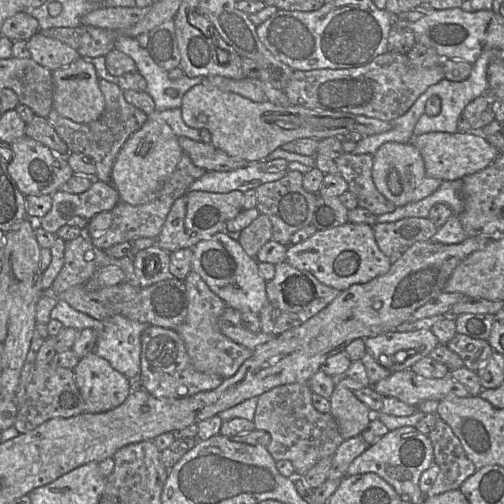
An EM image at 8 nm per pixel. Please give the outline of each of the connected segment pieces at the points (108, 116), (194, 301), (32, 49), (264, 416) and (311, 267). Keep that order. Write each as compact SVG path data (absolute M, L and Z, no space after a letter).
M99 78L99 88L104 96L104 110L95 121L78 123L61 116L54 110L46 119L67 144L70 152L82 153L94 160L98 180L111 183L112 168L119 151L127 139L144 125L148 116L125 100L123 90L117 84Z
M191 270L183 282L187 294L187 314L175 331L184 341L194 368L199 372L218 375L222 379L232 377L252 356L253 350L230 340L221 333L218 320L227 305L210 290L196 272Z
M41 32L35 33L27 40L27 48L35 62L51 71L66 67L80 57L69 45Z
M308 383L284 384L258 396L253 423L270 434L266 449L275 461L289 460L295 473L304 475L321 459L332 456L344 440L331 413L318 411L311 401Z
M347 222L333 228L317 230L306 240L287 246L286 262L301 271L310 272L324 285L339 291L345 290L353 284L369 282L370 280L387 273L392 264L392 261L379 249L372 226L373 225L367 223Z

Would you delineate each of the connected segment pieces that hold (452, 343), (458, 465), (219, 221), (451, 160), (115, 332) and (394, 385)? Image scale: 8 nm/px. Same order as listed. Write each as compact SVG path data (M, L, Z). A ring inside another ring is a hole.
M456 333L446 346L458 354L464 367L477 372L493 353L487 340L473 339L467 335Z
M439 417L427 436L433 445L433 459L439 466L439 473L425 497L459 489L476 472L475 465L468 459L450 426Z
M235 190L228 193L188 191L172 205L155 245L168 253L183 248L194 248L202 240L226 231L229 220L234 219L243 210L244 194Z
M429 132L414 136L412 144L423 158L426 174L442 181L453 181L474 174L489 166L500 155L476 132Z
M114 315L104 319L103 331L98 335L93 352L107 360L110 365L128 379L140 376L141 335L150 324Z
M410 369L394 371L372 387L385 397L395 397L413 406L417 406L425 400L439 401L447 396L470 396L466 386L449 376L426 378Z

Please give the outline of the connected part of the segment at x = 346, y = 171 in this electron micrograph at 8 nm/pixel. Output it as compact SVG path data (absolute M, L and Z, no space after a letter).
M343 153L335 159L338 174L348 184L358 206L375 215L390 213L396 208L376 188L372 178L373 155Z

